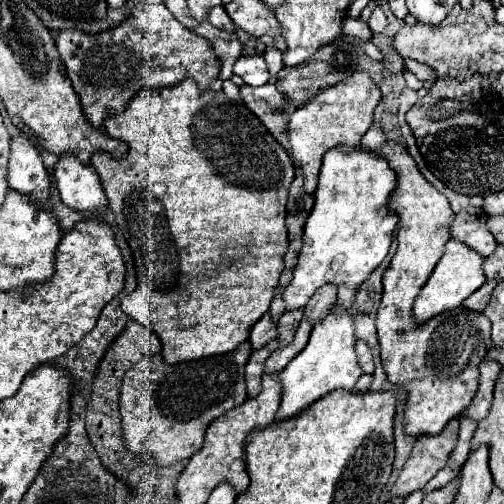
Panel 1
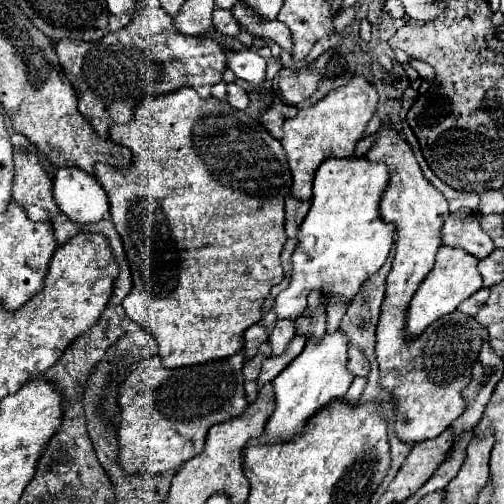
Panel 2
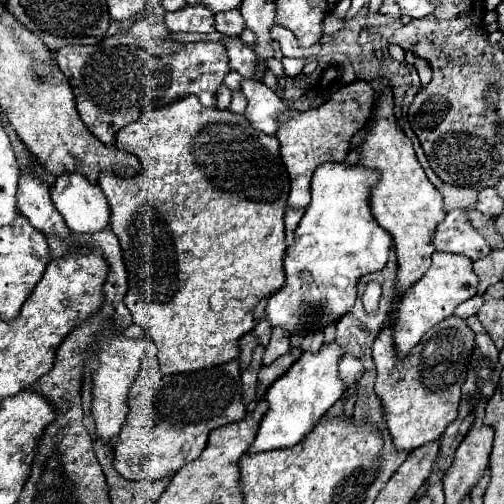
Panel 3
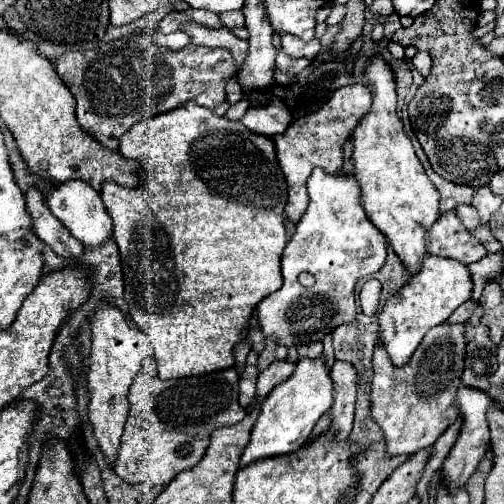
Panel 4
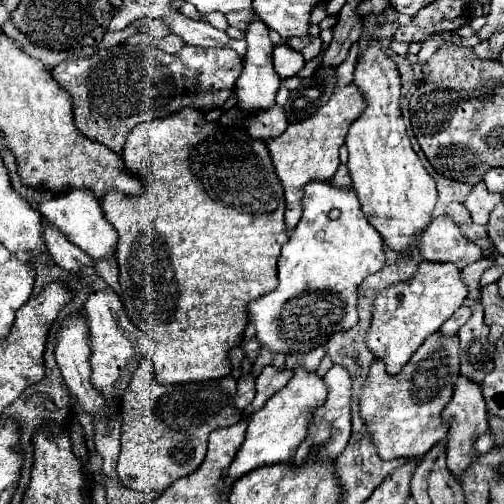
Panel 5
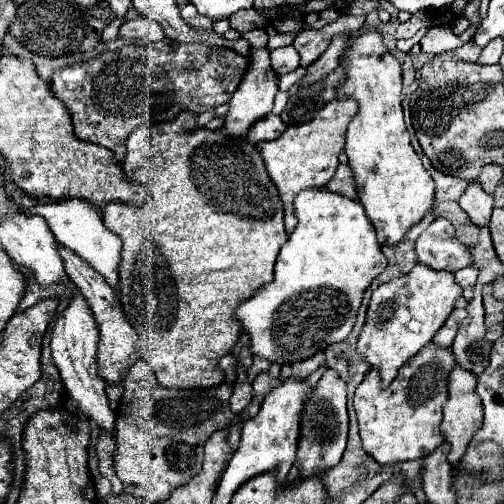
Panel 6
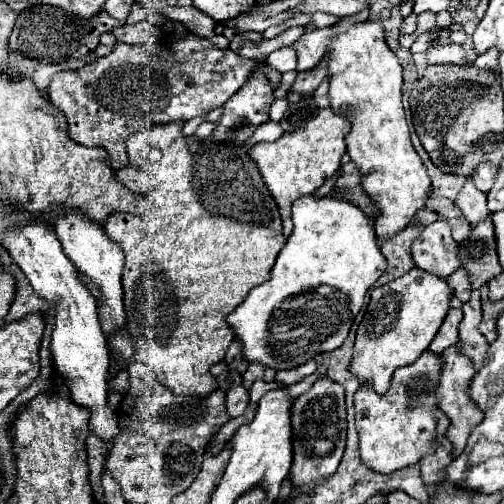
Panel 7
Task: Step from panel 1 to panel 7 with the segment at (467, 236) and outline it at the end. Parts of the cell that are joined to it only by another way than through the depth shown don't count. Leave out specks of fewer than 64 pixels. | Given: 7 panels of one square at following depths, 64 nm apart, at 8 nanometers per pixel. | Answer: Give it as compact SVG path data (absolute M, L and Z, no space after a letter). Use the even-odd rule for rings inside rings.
M434 222L424 228L412 242L412 260L416 268L440 278L458 270L462 264L458 260L458 244L450 234L450 226L446 222Z

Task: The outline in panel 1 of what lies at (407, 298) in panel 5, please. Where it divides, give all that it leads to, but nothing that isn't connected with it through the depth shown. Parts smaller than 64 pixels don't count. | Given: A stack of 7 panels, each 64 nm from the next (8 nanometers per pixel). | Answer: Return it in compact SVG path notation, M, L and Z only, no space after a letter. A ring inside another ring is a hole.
M450 240L446 244L446 250L444 250L440 262L436 264L432 276L422 286L422 290L414 302L414 322L424 324L424 322L428 322L430 316L458 308L462 304L462 300L466 300L472 292L476 292L486 282L484 272L482 272L482 262L484 262L484 258L480 258L480 254L470 250L466 244Z

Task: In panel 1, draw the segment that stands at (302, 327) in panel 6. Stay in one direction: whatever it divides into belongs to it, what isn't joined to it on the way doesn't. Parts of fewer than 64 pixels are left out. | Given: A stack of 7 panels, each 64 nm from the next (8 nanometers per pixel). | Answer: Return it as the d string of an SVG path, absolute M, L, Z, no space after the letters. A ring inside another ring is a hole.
M334 148L324 154L314 192L314 208L302 234L304 246L298 254L294 278L282 294L286 312L304 308L320 286L360 286L382 264L398 222L386 208L394 186L394 170L386 160L374 156L374 152Z

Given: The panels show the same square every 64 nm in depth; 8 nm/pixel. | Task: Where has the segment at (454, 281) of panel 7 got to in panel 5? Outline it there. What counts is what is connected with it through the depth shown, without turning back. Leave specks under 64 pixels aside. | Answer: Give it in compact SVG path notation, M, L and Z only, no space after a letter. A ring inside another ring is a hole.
M478 260L478 262L474 262L474 264L468 264L464 270L462 270L462 280L464 280L464 284L468 286L468 298L470 300L474 300L476 298L476 290L478 290L478 280L480 280L480 276L482 276L482 272L490 266L492 262L488 262L488 260Z

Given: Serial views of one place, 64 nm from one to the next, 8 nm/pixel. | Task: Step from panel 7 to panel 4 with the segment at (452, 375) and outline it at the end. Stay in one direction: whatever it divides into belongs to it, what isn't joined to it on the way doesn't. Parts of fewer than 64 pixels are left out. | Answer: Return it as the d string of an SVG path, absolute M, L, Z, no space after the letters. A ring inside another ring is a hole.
M460 386L454 406L458 408L458 412L462 416L462 428L458 432L458 438L456 438L448 458L444 460L444 476L446 476L446 482L450 484L450 488L460 488L466 484L466 480L476 470L480 458L484 456L484 452L490 446L490 432L488 432L488 422L486 422L486 408L490 406L490 398L482 390Z

